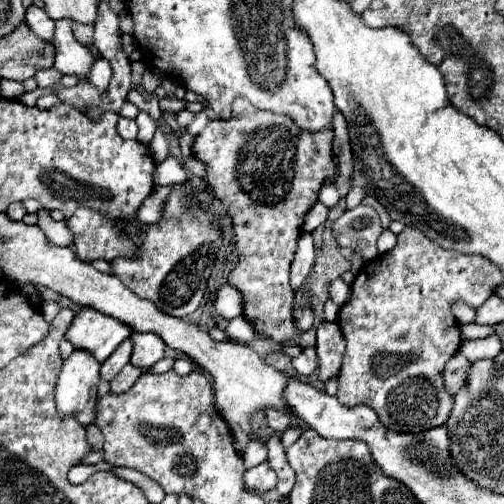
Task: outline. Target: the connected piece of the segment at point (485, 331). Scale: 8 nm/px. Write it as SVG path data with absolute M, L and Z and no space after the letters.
M469 323L469 325L461 325L461 335L463 339L483 339L493 335L495 329L487 327L487 325L477 325L477 323Z

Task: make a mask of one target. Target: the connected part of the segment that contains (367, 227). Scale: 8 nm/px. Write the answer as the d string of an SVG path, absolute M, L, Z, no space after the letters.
M369 205L349 209L333 223L333 237L337 243L359 253L363 263L377 259L377 239L381 231L379 213Z

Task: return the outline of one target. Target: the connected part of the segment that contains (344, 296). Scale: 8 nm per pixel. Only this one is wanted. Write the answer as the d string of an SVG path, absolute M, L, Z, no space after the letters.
M337 277L329 283L329 299L333 303L337 303L341 307L341 305L345 305L345 301L349 301L349 297L351 297L351 285L345 283L341 277Z

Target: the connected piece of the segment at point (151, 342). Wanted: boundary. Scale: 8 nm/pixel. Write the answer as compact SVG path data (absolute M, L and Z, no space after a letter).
M133 333L133 355L131 363L141 369L151 369L157 361L163 359L165 343L155 333Z

